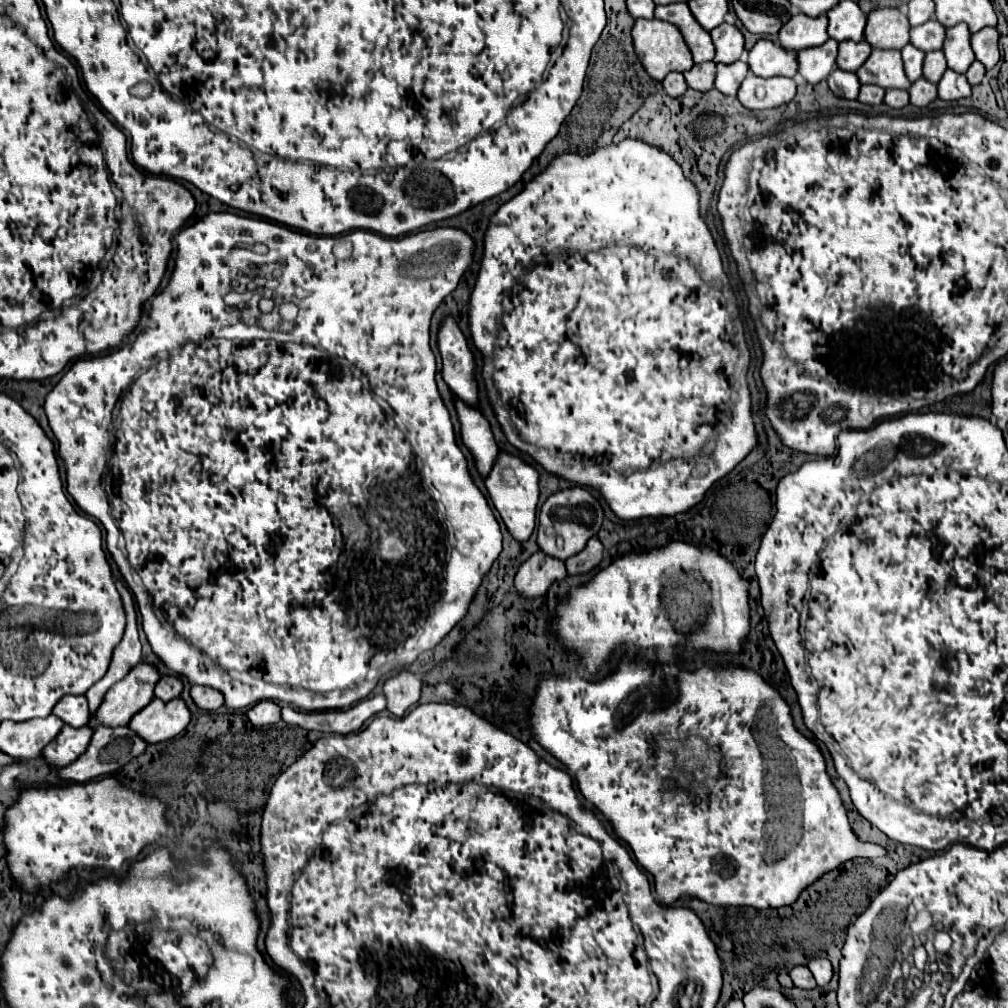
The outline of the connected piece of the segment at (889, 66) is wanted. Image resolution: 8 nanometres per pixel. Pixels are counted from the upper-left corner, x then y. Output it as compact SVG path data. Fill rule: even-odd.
M873 50L871 56L855 74L861 84L875 84L885 90L889 88L909 90L911 86L911 82L905 80L905 72L901 68L901 52Z

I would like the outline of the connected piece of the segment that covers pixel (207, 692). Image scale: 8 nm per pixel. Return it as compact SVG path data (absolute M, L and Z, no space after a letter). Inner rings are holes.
M191 686L189 694L191 694L193 702L203 710L217 710L223 706L223 696L221 696L221 692L215 692L215 688Z

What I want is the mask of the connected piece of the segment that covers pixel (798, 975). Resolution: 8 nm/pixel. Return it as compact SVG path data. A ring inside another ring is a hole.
M795 966L795 968L789 972L789 976L791 976L791 980L793 980L793 984L795 984L797 988L813 990L813 988L817 986L815 980L813 980L813 974L809 972L807 966Z

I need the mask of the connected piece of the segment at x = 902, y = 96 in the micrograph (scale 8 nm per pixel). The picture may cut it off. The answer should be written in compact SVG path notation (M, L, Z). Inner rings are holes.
M893 90L893 92L887 92L885 94L885 100L883 100L889 108L903 108L909 104L909 94L907 92L899 92L899 90Z

